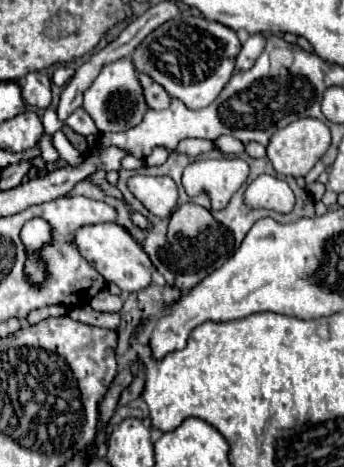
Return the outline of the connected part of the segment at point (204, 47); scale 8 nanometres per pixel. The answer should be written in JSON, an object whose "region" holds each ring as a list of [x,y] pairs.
{"region":[[[178,16],[148,34],[132,52],[132,58],[136,68],[152,76],[172,98],[182,100],[190,110],[200,110],[214,102],[230,80],[240,48],[234,30],[202,16]]]}

